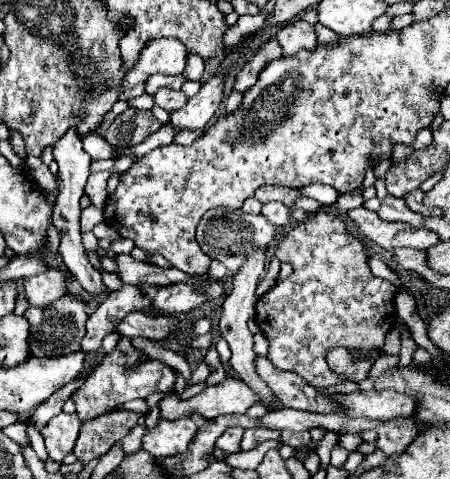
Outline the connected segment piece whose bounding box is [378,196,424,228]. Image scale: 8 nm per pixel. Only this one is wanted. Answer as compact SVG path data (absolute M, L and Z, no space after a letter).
M388 196L386 200L382 200L382 206L378 210L378 216L382 216L382 220L400 220L400 222L406 222L410 226L416 226L416 228L424 228L424 216L410 210L406 200L404 198L392 198Z

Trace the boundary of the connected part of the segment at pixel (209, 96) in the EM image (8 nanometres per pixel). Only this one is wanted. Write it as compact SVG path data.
M228 56L222 66L218 68L218 74L214 78L210 78L196 96L192 96L188 100L188 104L176 112L170 112L170 126L178 128L178 130L202 130L206 128L206 124L210 122L210 118L214 116L214 112L218 110L222 96L224 96L224 88L222 88L222 72L224 68L232 62L232 56Z

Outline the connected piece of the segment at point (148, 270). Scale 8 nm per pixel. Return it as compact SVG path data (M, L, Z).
M118 254L118 276L126 284L158 284L158 286L168 286L168 284L178 284L186 282L186 272L178 268L160 268L150 262L138 262L130 254Z

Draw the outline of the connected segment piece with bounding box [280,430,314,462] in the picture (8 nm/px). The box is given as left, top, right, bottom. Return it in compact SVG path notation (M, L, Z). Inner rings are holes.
M284 430L282 432L282 444L290 446L294 450L294 458L304 462L308 458L310 452L314 452L314 448L310 448L310 434L308 432L292 432L292 430Z

